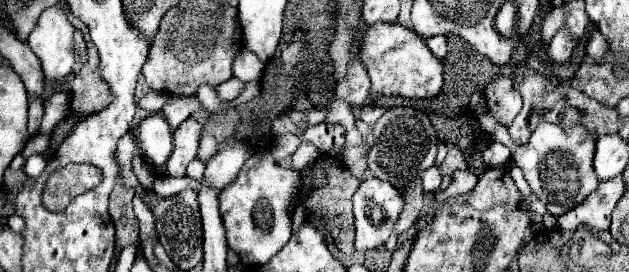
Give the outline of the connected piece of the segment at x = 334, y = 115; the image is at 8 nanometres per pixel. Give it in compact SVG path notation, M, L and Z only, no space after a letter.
M331 100L329 102L331 110L329 110L329 116L327 116L327 122L339 122L339 124L353 124L355 118L351 114L351 106L349 104L343 104L341 100Z

